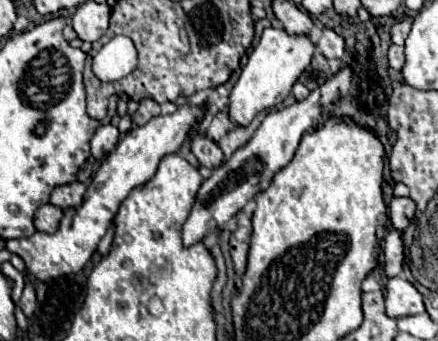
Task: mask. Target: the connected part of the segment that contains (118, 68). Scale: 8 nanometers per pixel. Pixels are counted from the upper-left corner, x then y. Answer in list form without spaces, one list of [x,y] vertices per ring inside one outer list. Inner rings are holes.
[[[116,35],[94,55],[92,71],[102,81],[118,81],[136,69],[138,55],[130,37]]]

